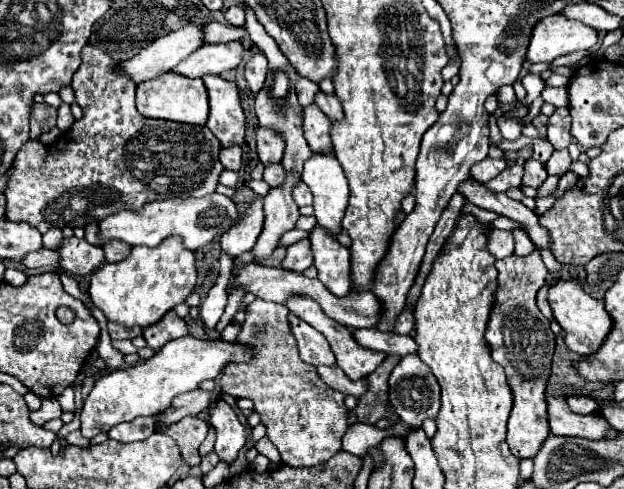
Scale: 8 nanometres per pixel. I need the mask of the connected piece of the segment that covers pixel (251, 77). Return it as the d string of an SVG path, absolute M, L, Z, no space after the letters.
M261 53L253 55L253 57L247 61L247 65L245 65L245 79L247 79L249 89L251 89L253 93L257 93L257 91L263 87L267 73L269 73L269 63L267 63L267 59L265 59Z

